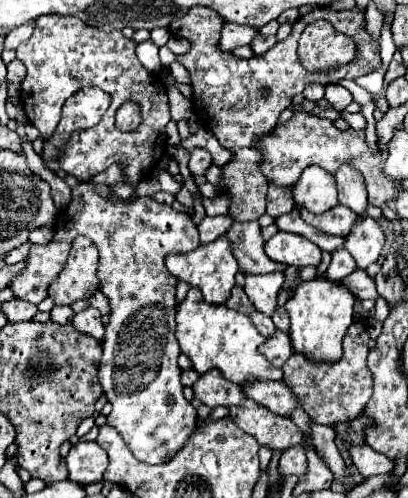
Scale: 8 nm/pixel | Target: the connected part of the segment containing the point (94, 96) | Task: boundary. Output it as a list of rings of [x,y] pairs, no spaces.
[[[82,88],[62,108],[62,120],[50,140],[44,142],[42,160],[58,160],[58,152],[70,140],[72,132],[94,128],[110,106],[110,96],[100,88]]]

